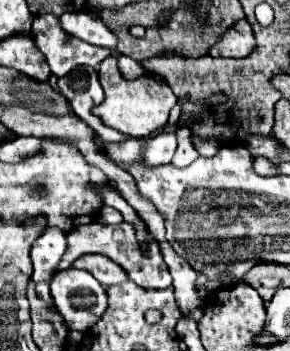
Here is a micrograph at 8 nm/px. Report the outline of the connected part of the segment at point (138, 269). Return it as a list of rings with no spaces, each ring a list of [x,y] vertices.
[[[92,222],[92,224],[84,224],[84,226],[74,228],[68,234],[68,248],[58,264],[58,270],[70,268],[72,262],[84,254],[104,254],[104,256],[112,258],[116,264],[120,264],[128,272],[130,280],[134,280],[142,288],[156,288],[158,290],[158,288],[170,286],[170,272],[166,268],[166,262],[162,260],[162,250],[158,248],[158,242],[148,232],[148,242],[144,246],[140,246],[140,242],[136,238],[136,228],[130,222],[122,222],[118,226],[104,226],[104,224]]]

